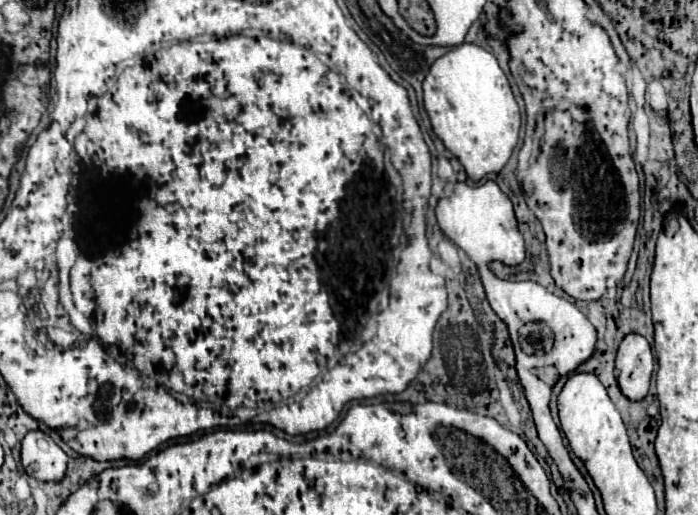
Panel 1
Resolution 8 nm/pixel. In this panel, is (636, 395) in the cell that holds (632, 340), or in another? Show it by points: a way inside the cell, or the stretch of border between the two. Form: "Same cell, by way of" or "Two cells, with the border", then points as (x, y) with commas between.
Same cell, by way of (624, 382)

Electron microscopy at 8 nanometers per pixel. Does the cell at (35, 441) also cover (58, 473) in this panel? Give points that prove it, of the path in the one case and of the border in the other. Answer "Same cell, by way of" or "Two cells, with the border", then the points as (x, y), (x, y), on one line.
Same cell, by way of (53, 471)

